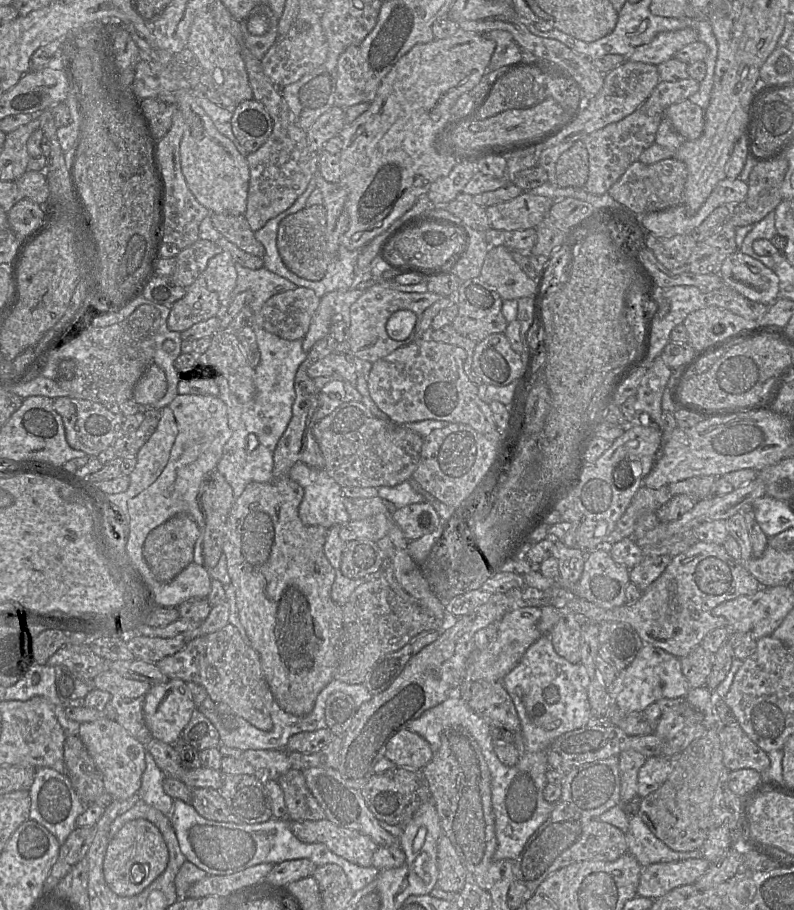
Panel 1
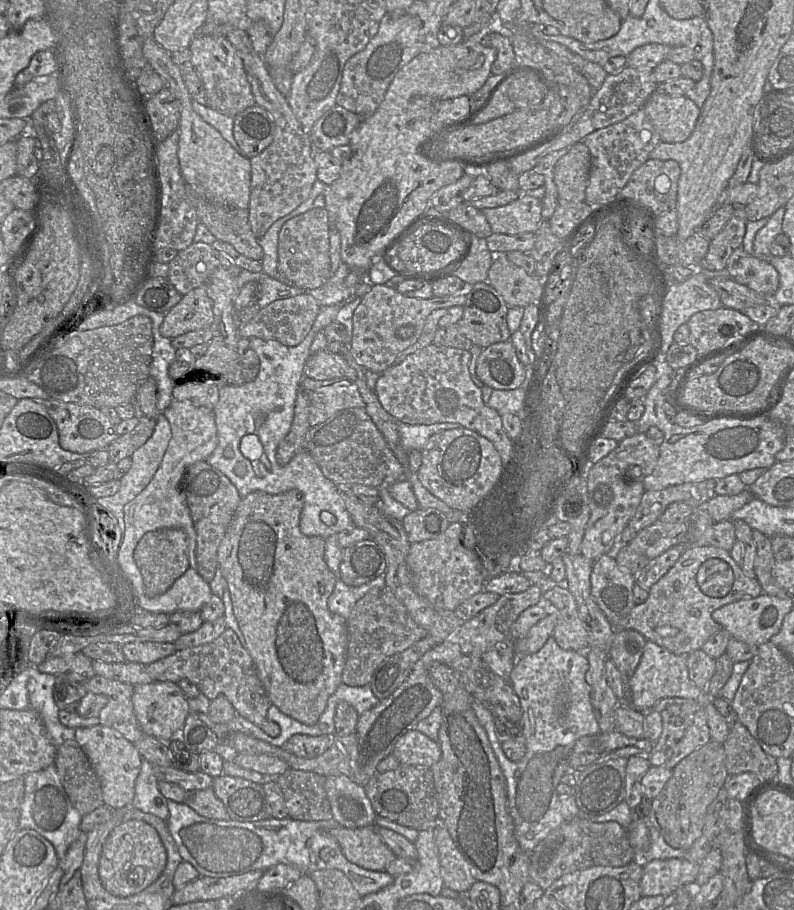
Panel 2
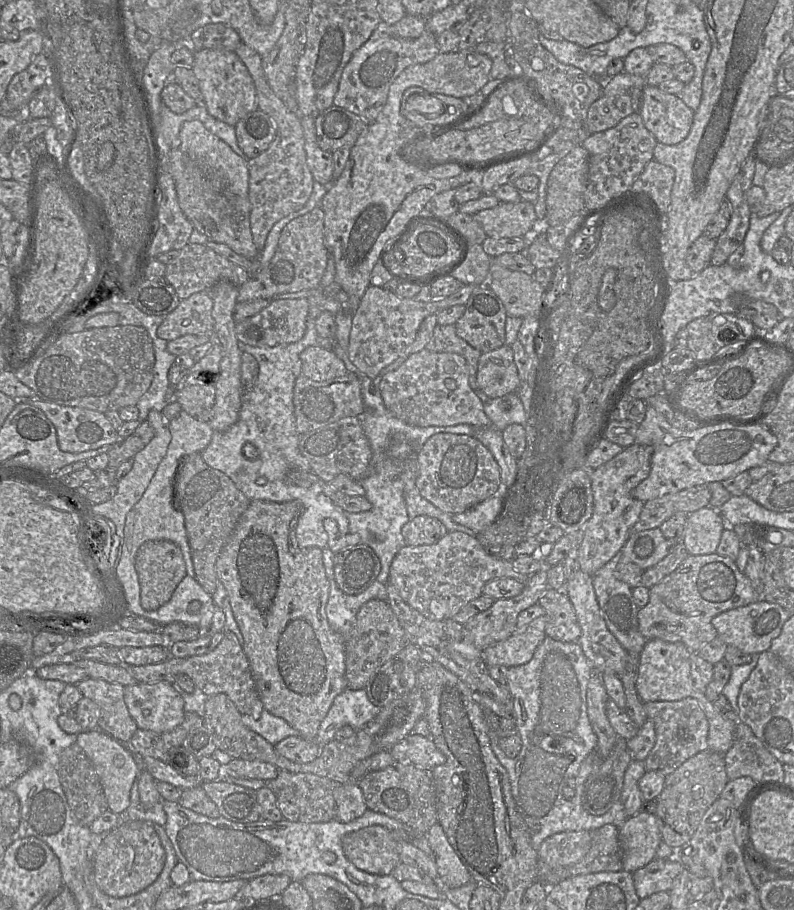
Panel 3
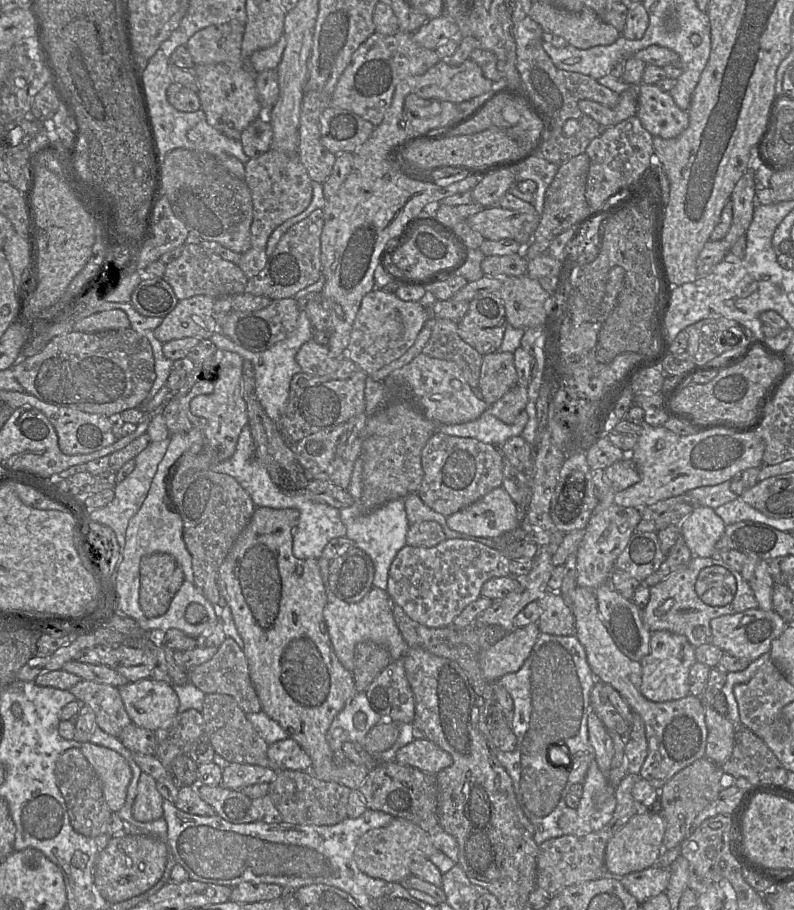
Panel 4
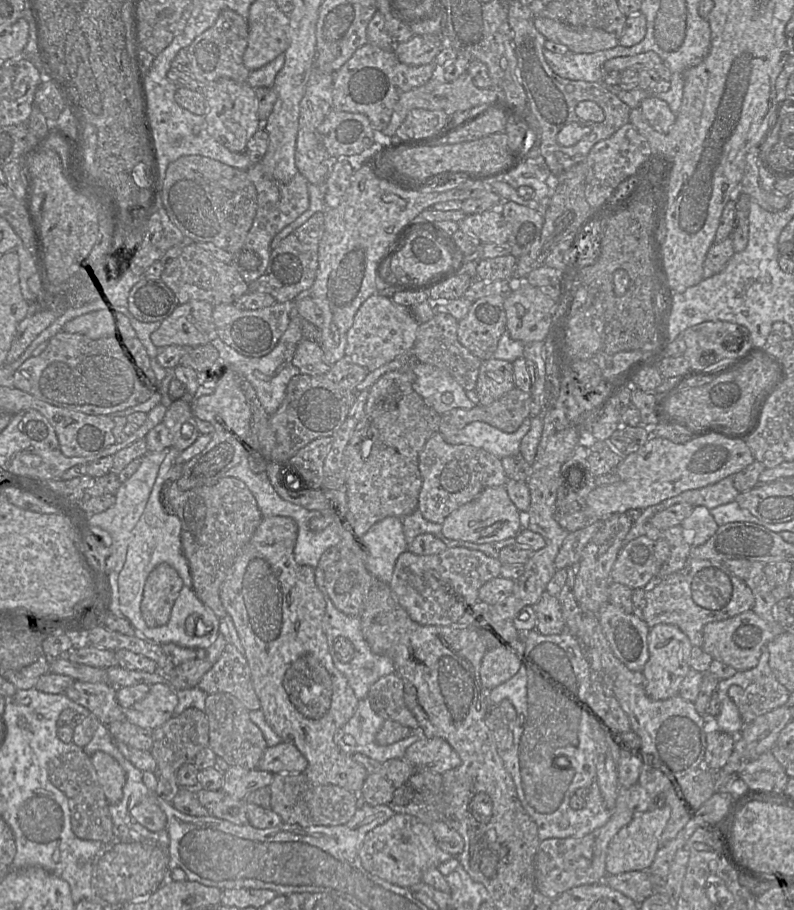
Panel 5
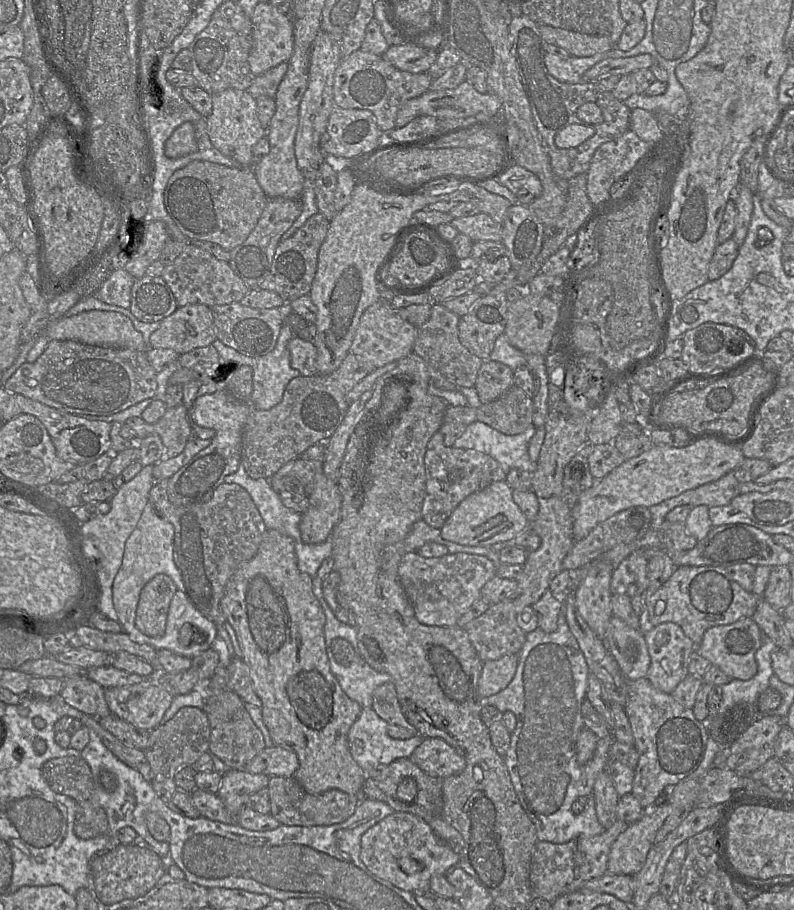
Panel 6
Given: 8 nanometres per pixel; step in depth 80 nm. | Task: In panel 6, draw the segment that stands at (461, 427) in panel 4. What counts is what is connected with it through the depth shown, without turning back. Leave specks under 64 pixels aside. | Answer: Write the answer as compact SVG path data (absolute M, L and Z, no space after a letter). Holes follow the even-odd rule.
M475 421L454 442L454 447L474 449L494 458L507 473L512 468L534 473L536 462L528 454L528 444L536 432L533 423L522 433L506 435L489 425Z

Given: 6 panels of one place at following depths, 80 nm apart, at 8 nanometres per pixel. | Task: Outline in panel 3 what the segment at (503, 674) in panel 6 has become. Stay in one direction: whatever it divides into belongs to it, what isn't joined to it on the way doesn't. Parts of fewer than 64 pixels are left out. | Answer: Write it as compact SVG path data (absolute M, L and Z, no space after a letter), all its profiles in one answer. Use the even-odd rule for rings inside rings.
M545 615L526 627L516 630L507 639L488 646L482 653L487 666L513 667L529 662L537 647L547 636Z

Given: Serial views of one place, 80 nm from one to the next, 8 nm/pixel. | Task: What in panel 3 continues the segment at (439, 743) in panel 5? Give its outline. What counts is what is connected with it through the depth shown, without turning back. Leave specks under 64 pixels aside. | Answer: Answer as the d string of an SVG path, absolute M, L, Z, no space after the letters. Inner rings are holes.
M414 733L396 743L390 753L396 762L412 764L428 771L446 762L445 755L431 738Z

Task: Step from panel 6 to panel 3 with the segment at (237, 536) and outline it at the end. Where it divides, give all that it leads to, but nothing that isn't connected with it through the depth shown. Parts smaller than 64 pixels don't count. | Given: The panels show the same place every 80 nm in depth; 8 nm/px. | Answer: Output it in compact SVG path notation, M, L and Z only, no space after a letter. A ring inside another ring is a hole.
M201 453L184 457L179 465L181 468L175 485L174 501L177 501L178 508L184 514L195 579L207 593L213 595L218 583L217 558L251 501L226 474L210 467Z

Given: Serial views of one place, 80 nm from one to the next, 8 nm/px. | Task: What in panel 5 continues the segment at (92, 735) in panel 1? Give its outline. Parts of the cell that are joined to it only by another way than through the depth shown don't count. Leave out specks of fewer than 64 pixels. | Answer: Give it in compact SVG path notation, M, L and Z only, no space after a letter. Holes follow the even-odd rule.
M96 751L90 759L108 804L119 803L126 783L125 771L112 756L105 752Z

